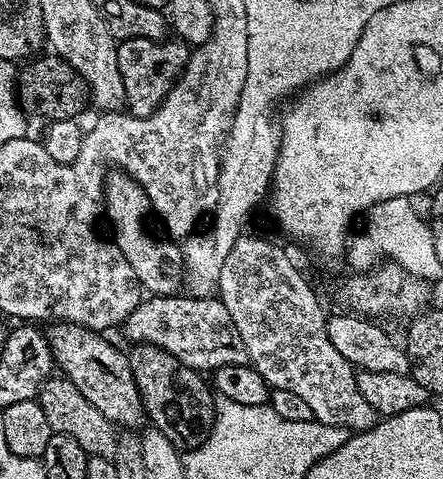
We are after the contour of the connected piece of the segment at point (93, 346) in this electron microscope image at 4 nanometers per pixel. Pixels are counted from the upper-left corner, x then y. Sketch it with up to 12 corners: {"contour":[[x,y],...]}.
{"contour":[[55,322],[54,367],[108,422],[145,413],[127,352],[96,329]]}

